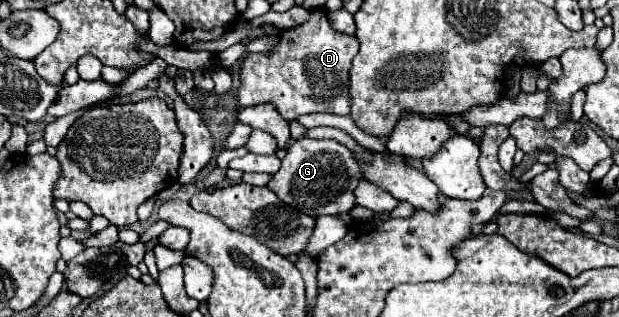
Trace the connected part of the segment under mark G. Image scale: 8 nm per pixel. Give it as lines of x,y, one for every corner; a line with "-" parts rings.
296,140
282,160
280,170
272,176
268,188
288,206
298,208
308,216
342,214
356,206
354,190
364,180
364,172
354,154
336,140

